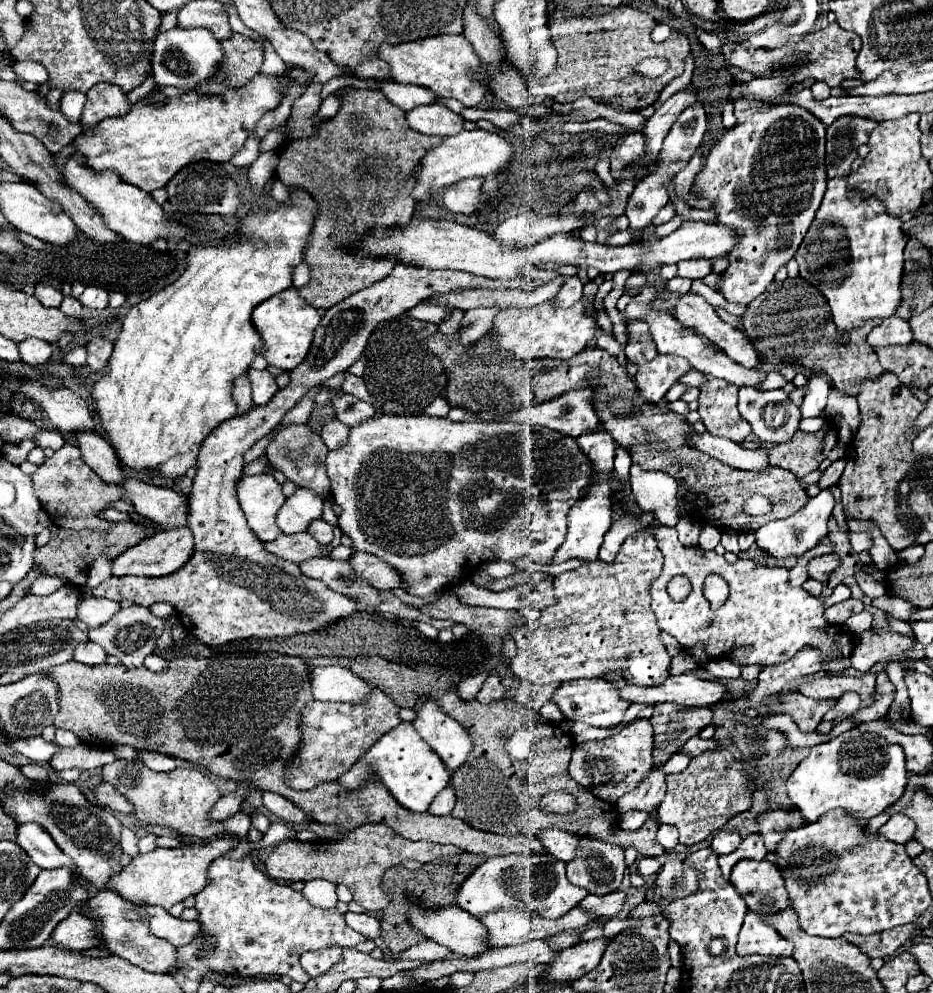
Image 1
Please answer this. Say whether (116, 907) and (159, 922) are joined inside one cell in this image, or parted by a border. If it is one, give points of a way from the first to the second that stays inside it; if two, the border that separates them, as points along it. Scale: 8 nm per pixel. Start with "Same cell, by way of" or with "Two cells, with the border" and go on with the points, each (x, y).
Two cells, with the border (143, 905), (146, 913), (148, 913), (150, 931), (156, 937), (169, 941), (177, 948)

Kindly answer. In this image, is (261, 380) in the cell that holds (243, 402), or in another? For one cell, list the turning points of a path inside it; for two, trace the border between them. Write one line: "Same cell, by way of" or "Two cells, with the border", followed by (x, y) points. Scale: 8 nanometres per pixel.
Two cells, with the border (248, 372), (254, 405)

